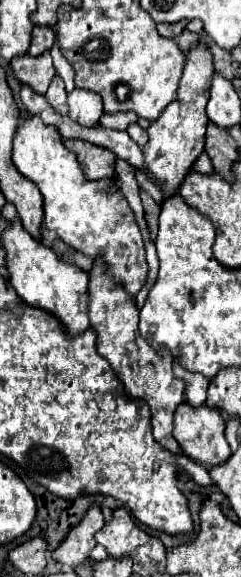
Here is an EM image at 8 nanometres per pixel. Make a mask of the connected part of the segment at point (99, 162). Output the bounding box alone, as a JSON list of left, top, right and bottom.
[69,140,117,180]

